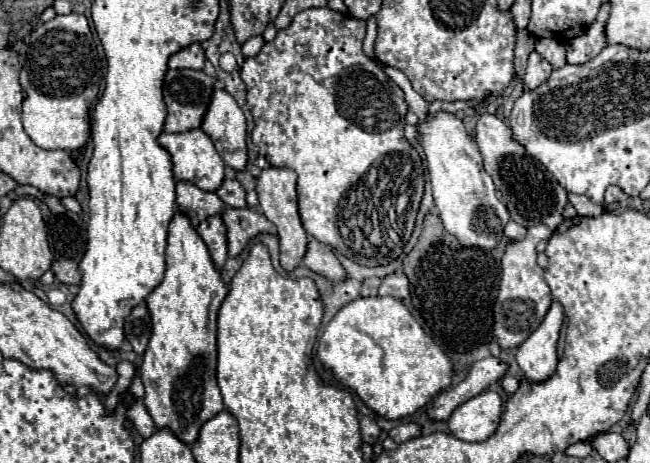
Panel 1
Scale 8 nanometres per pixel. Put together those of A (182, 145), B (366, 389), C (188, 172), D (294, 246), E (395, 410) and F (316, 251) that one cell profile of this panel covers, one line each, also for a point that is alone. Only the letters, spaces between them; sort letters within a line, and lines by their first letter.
A C
B E
D
F

